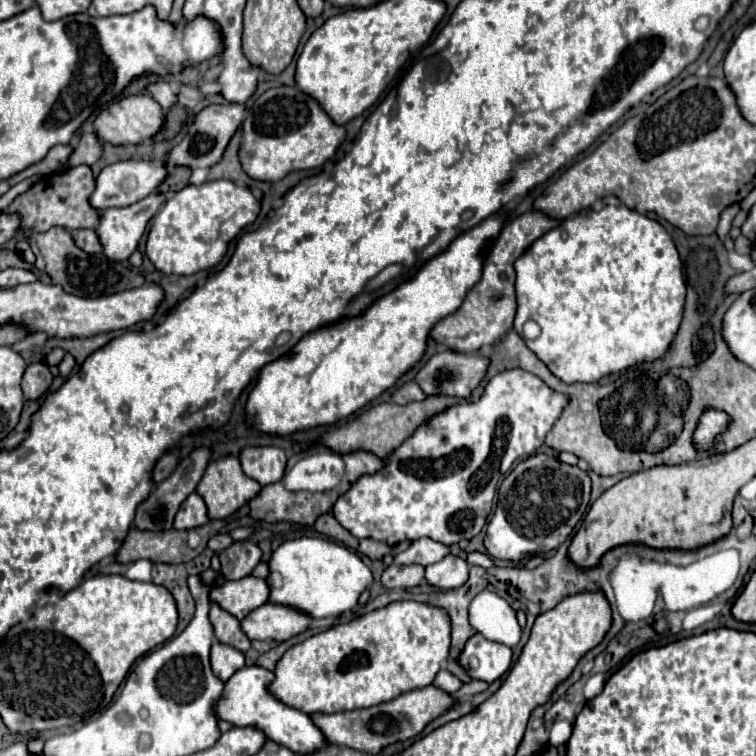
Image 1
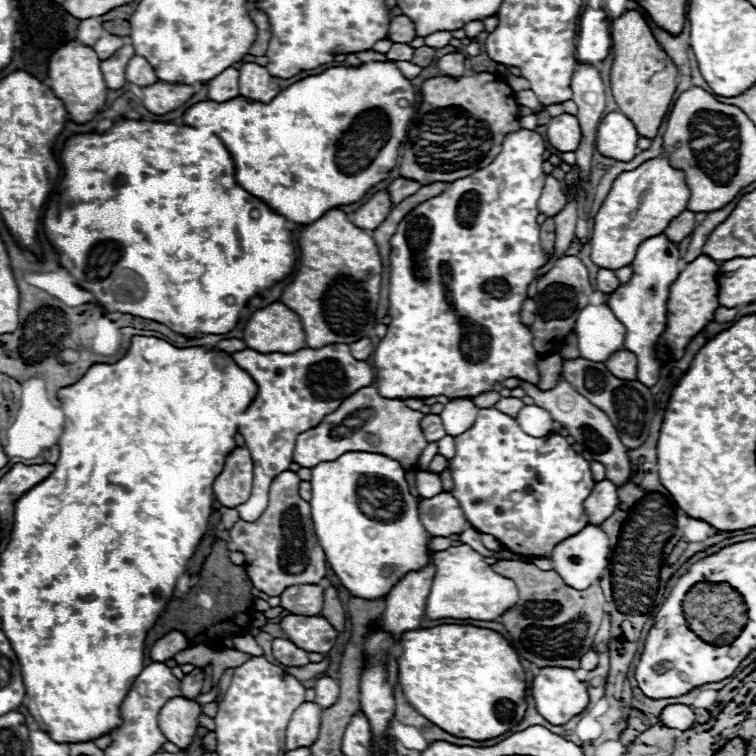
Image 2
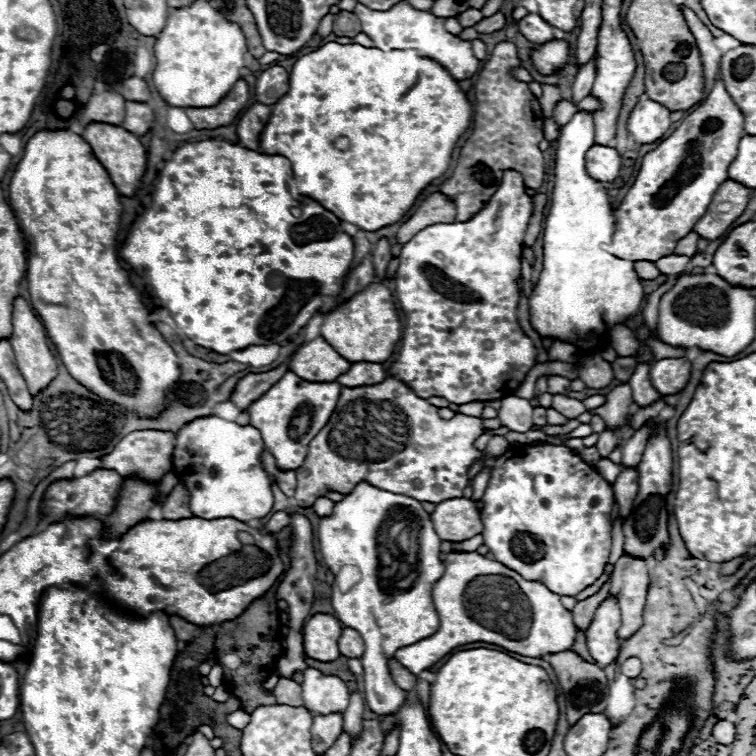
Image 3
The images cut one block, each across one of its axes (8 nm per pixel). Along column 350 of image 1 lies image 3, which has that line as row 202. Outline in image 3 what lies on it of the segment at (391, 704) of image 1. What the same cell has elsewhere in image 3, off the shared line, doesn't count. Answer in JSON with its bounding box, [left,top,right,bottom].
[694,178,752,240]

